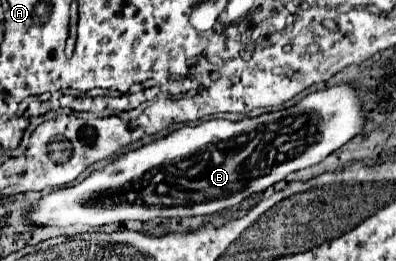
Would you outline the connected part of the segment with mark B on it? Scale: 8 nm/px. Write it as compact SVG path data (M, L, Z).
M340 83L324 91L308 93L302 101L288 109L264 113L254 119L226 121L212 119L196 127L182 127L166 137L160 137L140 149L128 151L108 163L102 169L92 171L76 187L66 187L44 195L26 211L26 223L34 227L68 227L76 223L86 223L92 227L102 227L108 223L126 221L150 221L156 217L192 217L210 215L222 209L230 209L242 203L254 193L262 193L274 183L286 179L286 175L312 167L326 159L330 153L346 145L364 127L362 99L358 97L358 87L352 83Z

